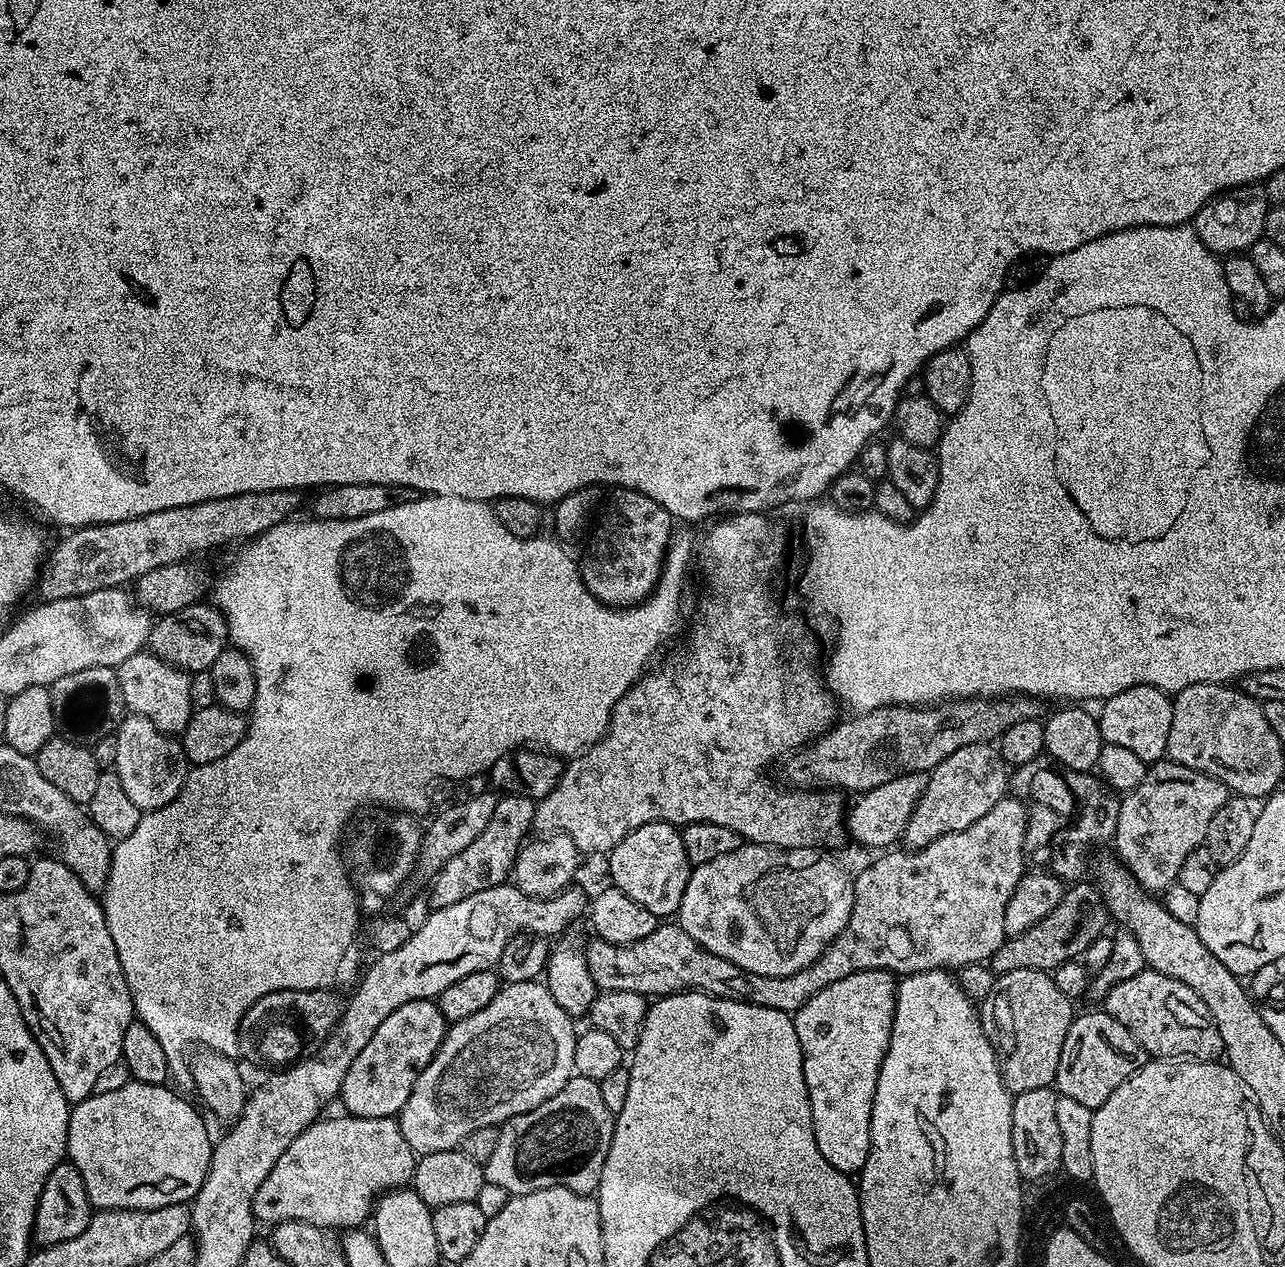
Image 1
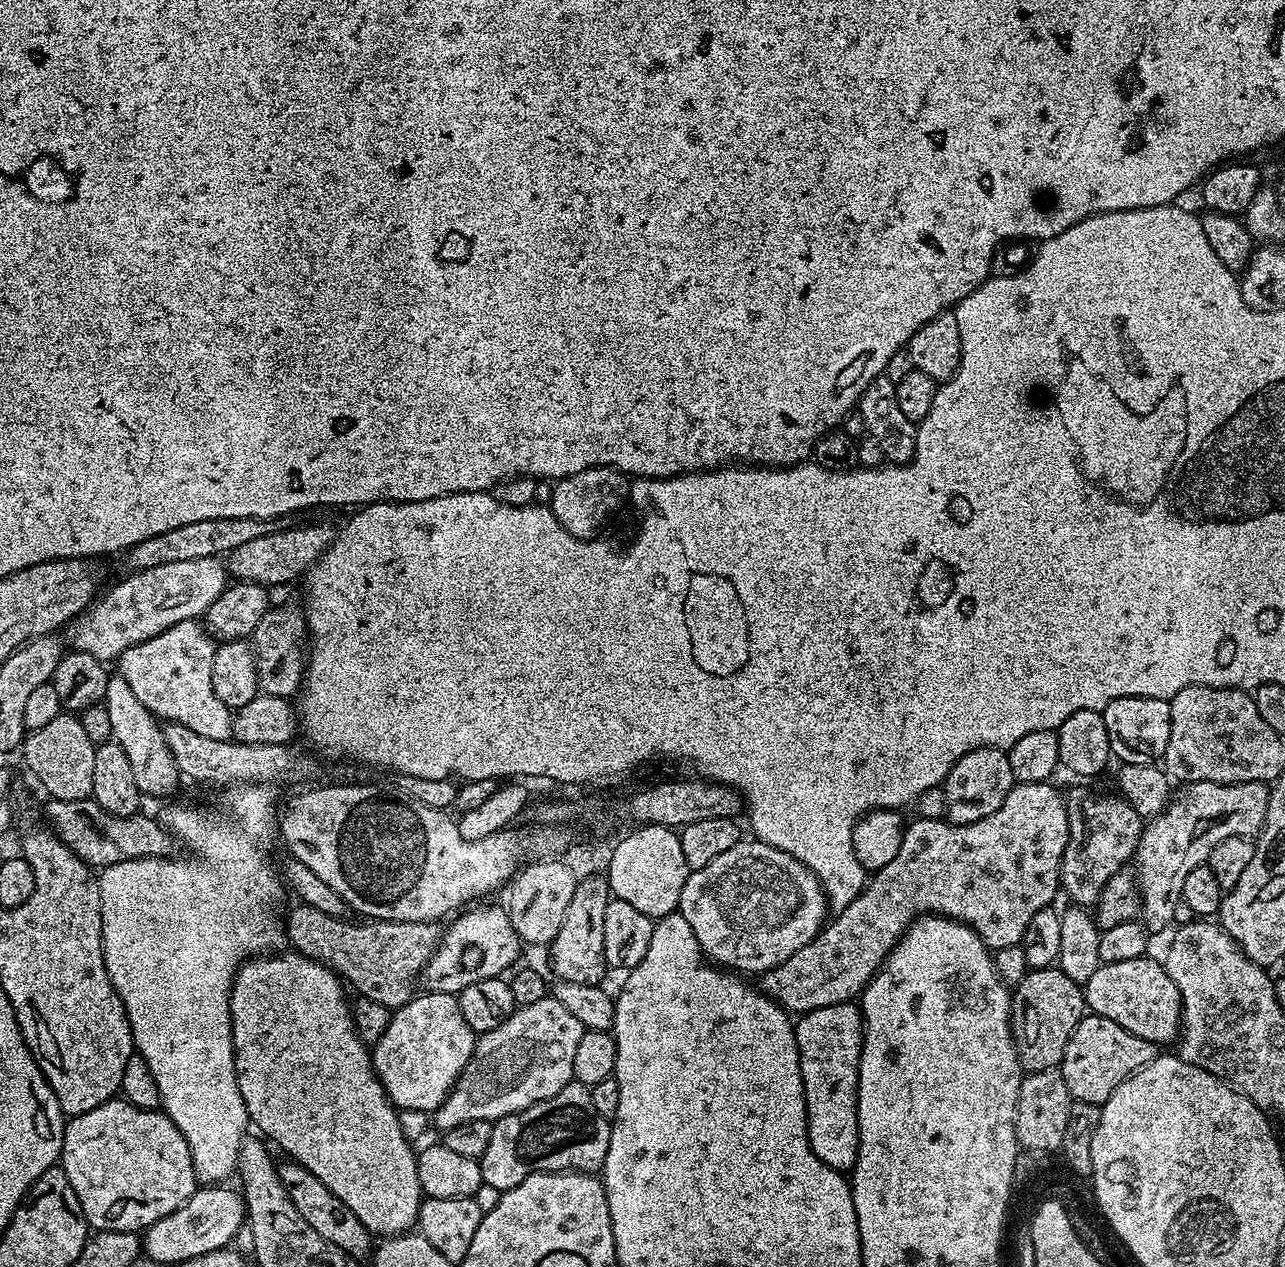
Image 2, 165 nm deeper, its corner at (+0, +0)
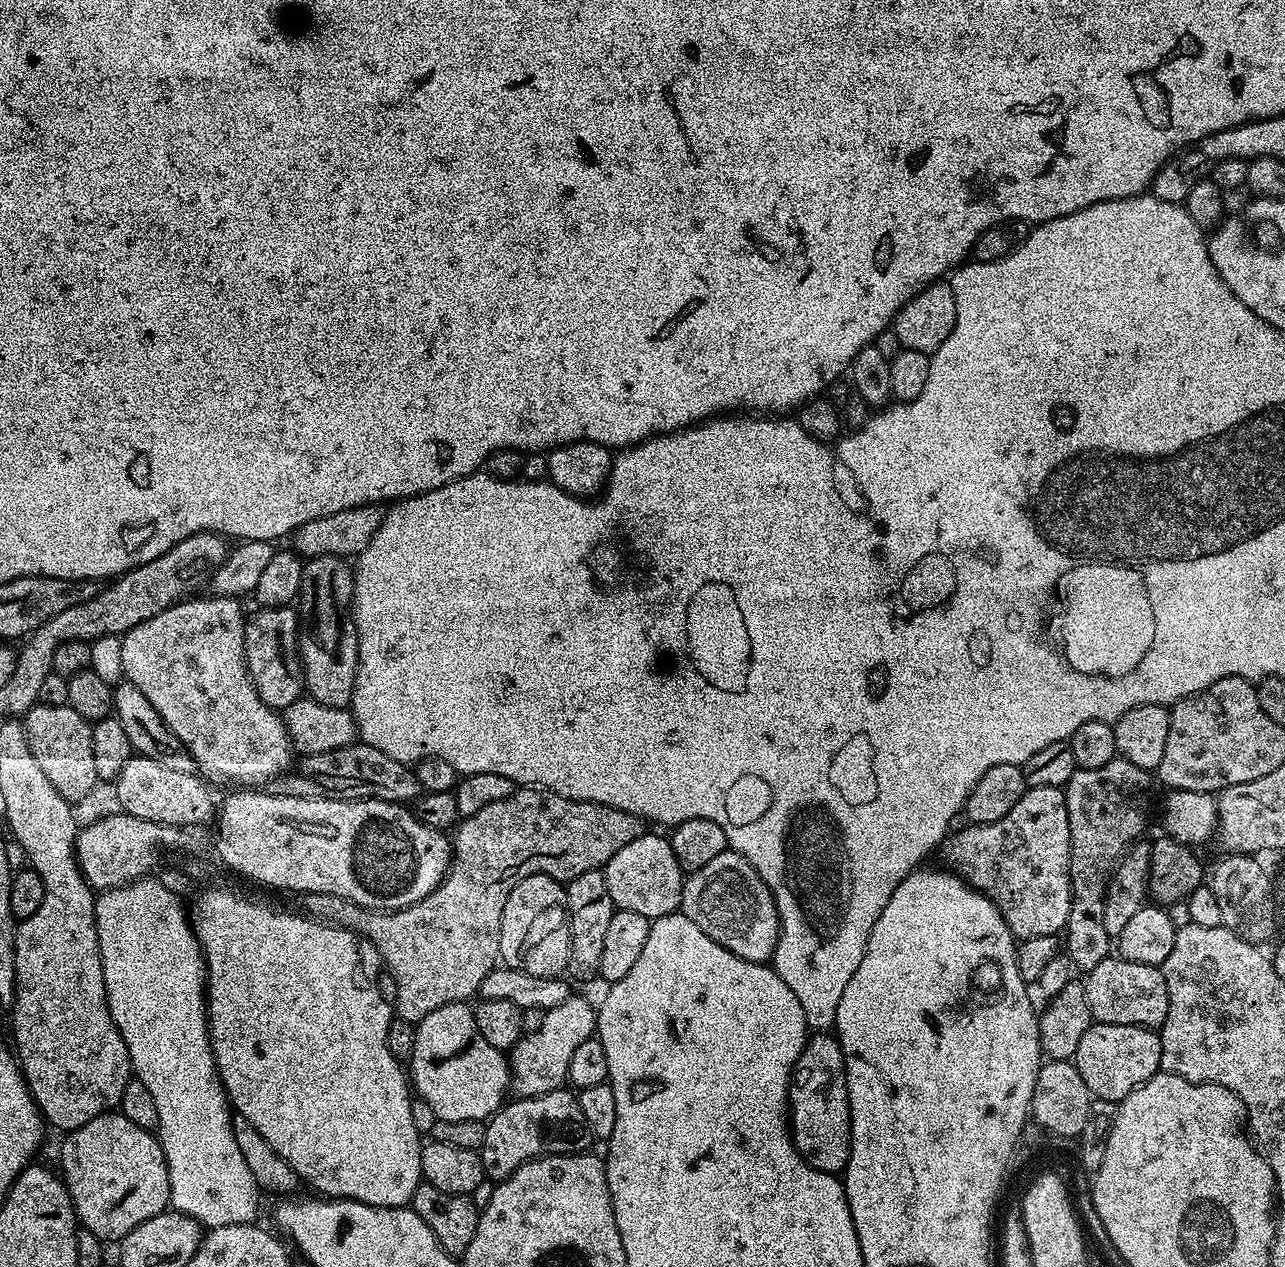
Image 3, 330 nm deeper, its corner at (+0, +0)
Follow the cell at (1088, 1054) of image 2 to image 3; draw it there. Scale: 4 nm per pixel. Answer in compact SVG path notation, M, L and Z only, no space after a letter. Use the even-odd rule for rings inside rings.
M1093 1022L1082 1034L1074 1063L1082 1082L1097 1100L1124 1100L1138 1086L1142 1086L1160 1071L1162 1042L1159 1031L1142 1026L1118 1026Z

